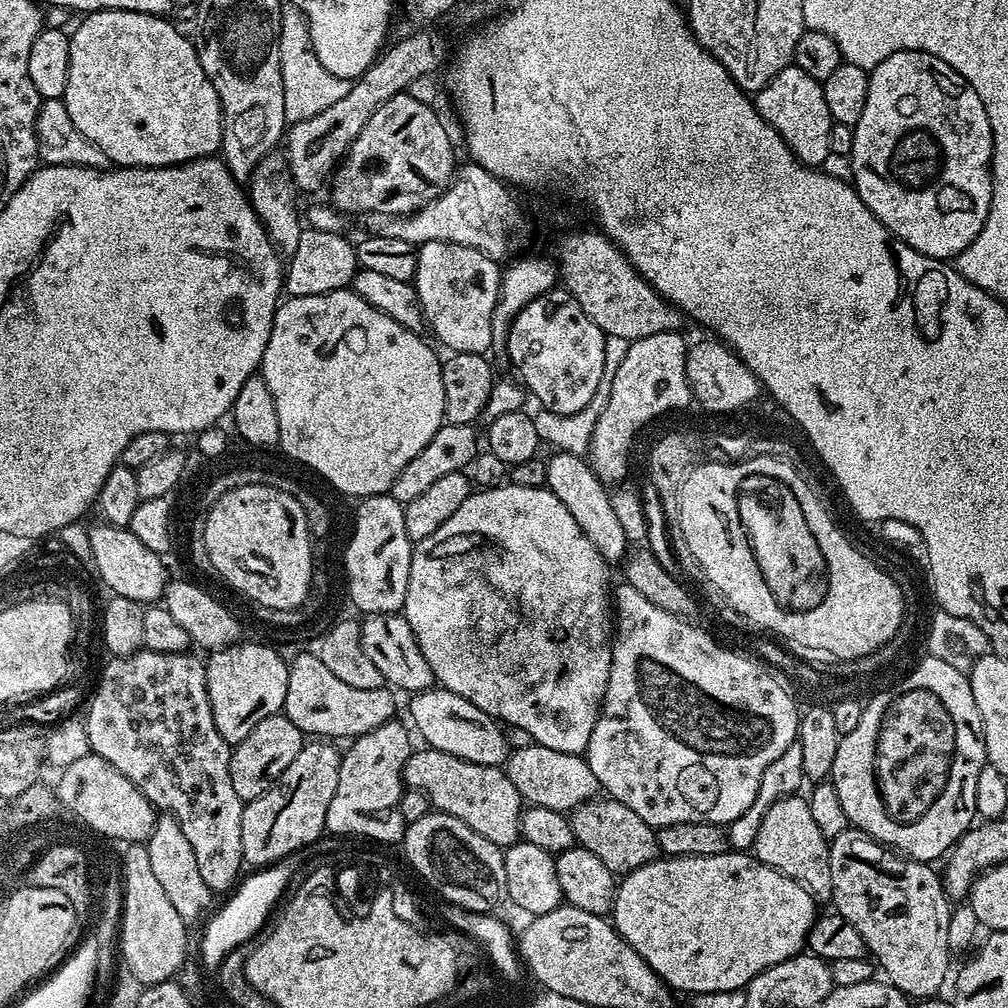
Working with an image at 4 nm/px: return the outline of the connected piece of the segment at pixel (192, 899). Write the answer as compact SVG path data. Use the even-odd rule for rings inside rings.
M161 813L157 817L154 828L146 841L146 847L150 857L150 867L158 882L161 883L167 898L173 903L174 910L185 922L192 922L209 906L212 893L202 881L193 847L190 846L186 834L182 833L182 828L175 815Z

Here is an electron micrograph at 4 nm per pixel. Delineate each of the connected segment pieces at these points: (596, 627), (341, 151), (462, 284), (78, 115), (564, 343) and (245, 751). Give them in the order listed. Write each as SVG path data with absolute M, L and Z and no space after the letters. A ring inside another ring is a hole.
M504 482L499 487L473 491L462 502L459 510L430 538L422 538L412 549L410 582L406 590L406 602L402 614L414 630L414 638L430 662L430 670L436 676L439 687L450 690L466 702L474 702L478 710L490 714L501 725L520 726L533 735L535 743L550 746L550 750L562 750L566 754L579 756L587 753L590 734L604 703L606 686L610 682L612 665L612 638L614 635L614 583L608 577L610 565L598 554L598 550L578 530L578 522L570 518L570 510L558 502L558 498L547 487L531 488Z
M432 30L412 31L397 42L396 48L389 47L380 54L376 63L371 64L353 83L346 98L334 102L334 106L326 106L326 110L322 110L322 114L314 114L314 118L295 121L287 129L286 159L292 171L292 181L301 193L316 192L323 184L325 187L329 183L334 169L344 159L348 147L356 141L358 134L362 134L366 122L374 118L374 110L378 110L378 106L390 102L390 98L400 92L407 92L414 78L435 73L435 68L449 59L450 48L448 52L448 44L442 33L428 32Z
M437 240L419 245L416 254L414 291L416 303L420 305L420 311L424 313L427 331L432 331L448 347L449 353L487 353L492 348L492 319L494 318L494 306L500 297L501 279L501 265L470 246L458 246Z
M89 12L84 20L70 36L70 74L66 78L66 90L63 94L64 105L70 114L70 122L82 130L82 134L113 165L121 168L165 168L171 164L185 164L191 160L200 160L204 156L216 156L220 152L220 143L224 137L224 115L222 106L218 102L218 90L214 90L214 82L210 82L206 76L206 70L202 68L202 62L196 53L196 44L188 41L172 24L167 24L167 19L159 16L147 16L137 12Z
M557 286L534 298L514 318L508 331L506 353L512 360L520 356L519 379L540 408L573 416L591 405L596 391L605 383L604 338L604 331L590 322L586 310L563 287Z
M283 714L262 718L262 722L258 722L258 726L254 726L254 730L250 730L250 734L246 734L246 738L232 748L230 783L234 785L238 798L247 802L266 794L266 790L279 780L286 766L298 758L305 743L304 733L294 726L294 722L290 722L290 718Z

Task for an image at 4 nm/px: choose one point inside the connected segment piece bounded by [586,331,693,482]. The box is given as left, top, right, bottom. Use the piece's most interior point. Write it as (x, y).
(652, 376)

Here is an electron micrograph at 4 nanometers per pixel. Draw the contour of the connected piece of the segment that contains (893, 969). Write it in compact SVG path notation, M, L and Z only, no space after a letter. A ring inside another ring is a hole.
M849 826L846 830L842 830L842 834L831 837L828 845L828 853L830 854L830 886L832 887L831 907L834 906L835 915L846 918L846 922L850 922L850 926L858 929L858 934L862 934L862 942L866 942L871 959L875 961L885 972L887 983L892 984L905 996L913 1001L924 1000L928 997L935 997L940 987L944 984L944 979L948 976L948 956L950 957L950 949L948 946L948 927L950 926L950 918L952 917L953 905L950 903L950 897L946 891L946 885L938 875L931 863L922 860L910 860L903 855L897 854L893 849L883 845L880 841L875 840L873 836L868 836L860 828Z

